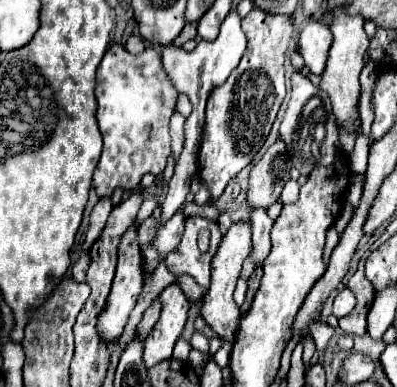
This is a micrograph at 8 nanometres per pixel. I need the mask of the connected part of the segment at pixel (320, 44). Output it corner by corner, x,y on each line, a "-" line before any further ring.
310,19
302,29
298,41
298,51
304,57
304,65
310,69
310,73
320,75
324,71
330,45
332,45
332,31
324,23

